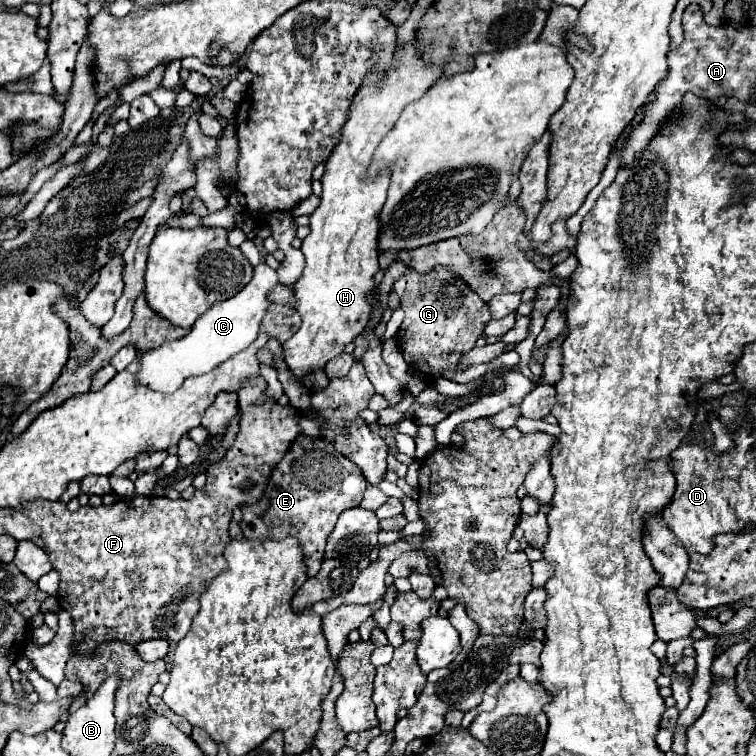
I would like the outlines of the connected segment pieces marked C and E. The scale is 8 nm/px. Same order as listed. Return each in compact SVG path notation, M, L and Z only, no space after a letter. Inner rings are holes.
M260 263L254 267L252 281L234 297L224 299L220 303L214 303L192 327L192 331L186 337L162 343L162 347L140 351L138 361L140 369L136 373L136 379L144 387L152 387L160 393L172 393L180 389L184 379L192 375L204 375L212 371L212 367L218 367L224 363L224 359L230 359L232 355L246 349L258 335L258 327L262 317L266 315L266 309L270 305L266 293L278 285L278 275L274 269L270 269L266 263Z
M300 435L292 443L292 447L284 455L284 459L278 463L278 467L274 469L274 473L270 477L270 483L268 483L268 487L264 491L264 497L252 507L242 507L244 521L240 523L240 527L242 527L246 539L256 539L256 541L286 539L288 535L296 537L300 541L300 545L302 545L308 577L312 577L320 569L320 563L322 563L322 557L324 557L326 537L334 529L340 513L344 509L358 507L366 487L368 487L368 483L366 483L364 475L360 473L360 469L350 459L346 459L342 453L336 453L334 445L318 445L316 439Z

